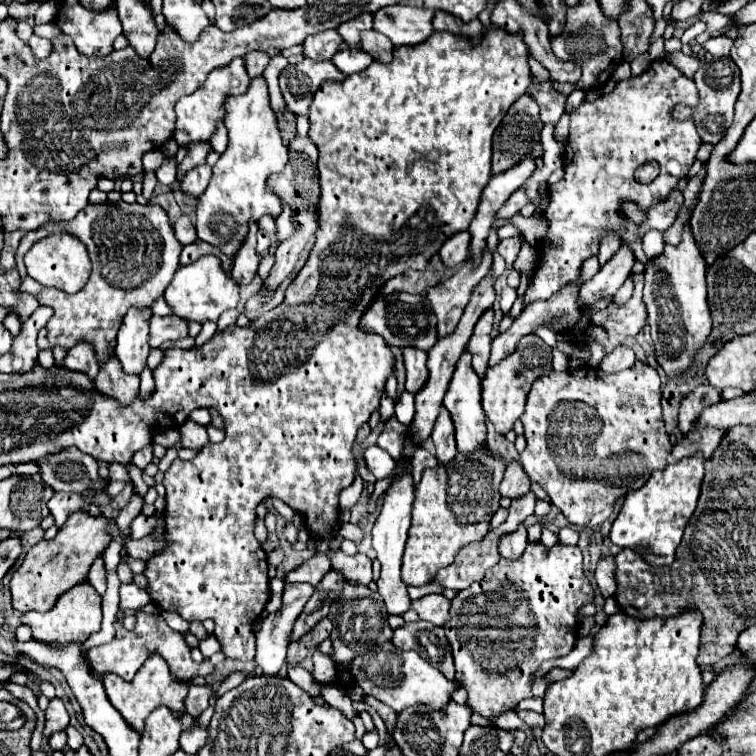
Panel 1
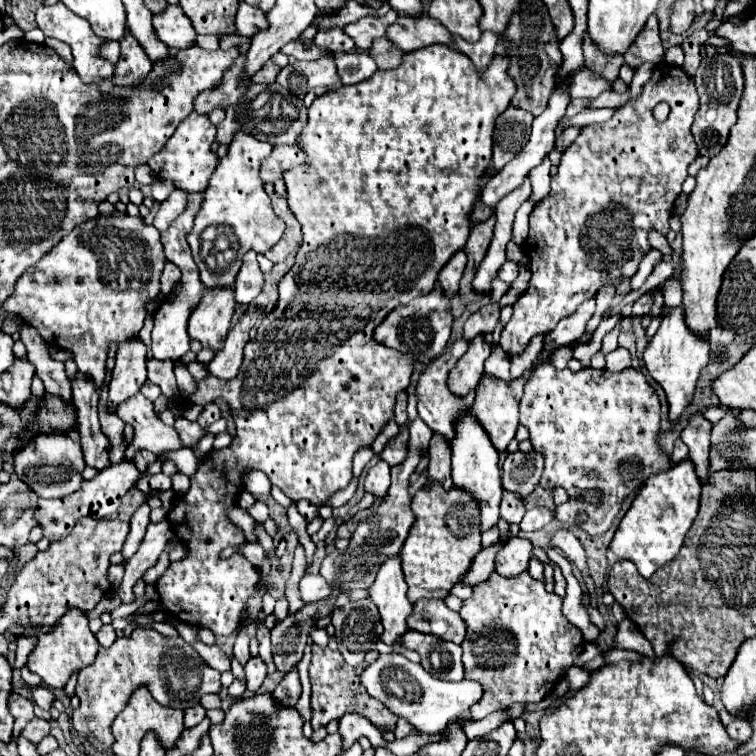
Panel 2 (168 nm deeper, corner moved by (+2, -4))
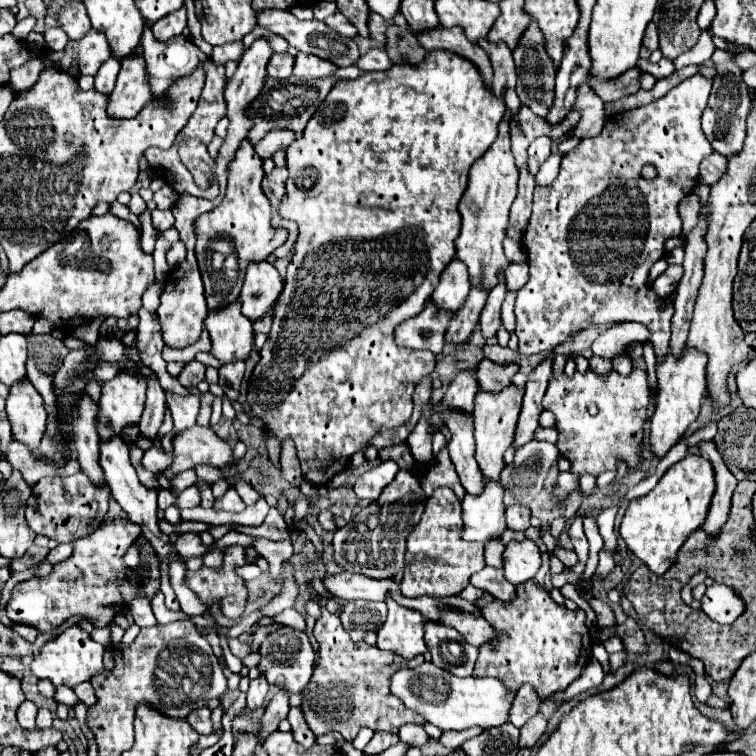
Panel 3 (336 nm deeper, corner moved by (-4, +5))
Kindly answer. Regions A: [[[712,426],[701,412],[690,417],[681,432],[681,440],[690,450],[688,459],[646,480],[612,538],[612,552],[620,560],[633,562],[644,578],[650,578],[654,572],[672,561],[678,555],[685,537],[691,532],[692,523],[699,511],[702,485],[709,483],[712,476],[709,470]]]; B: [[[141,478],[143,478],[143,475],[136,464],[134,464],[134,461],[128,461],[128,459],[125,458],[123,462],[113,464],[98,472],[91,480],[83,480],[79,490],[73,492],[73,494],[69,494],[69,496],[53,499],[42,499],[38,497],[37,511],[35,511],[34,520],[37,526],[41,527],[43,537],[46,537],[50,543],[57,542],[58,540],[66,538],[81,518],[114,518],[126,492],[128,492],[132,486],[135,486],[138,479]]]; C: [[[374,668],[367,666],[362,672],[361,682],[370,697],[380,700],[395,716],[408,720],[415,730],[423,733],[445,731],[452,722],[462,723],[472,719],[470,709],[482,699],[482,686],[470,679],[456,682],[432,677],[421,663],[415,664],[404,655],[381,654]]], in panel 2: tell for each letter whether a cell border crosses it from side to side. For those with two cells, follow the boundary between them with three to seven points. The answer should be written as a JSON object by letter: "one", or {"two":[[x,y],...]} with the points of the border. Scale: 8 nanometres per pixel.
{"A":{"two":[[688,458],[693,464],[697,477],[702,484]]},"B":"one","C":"one"}

